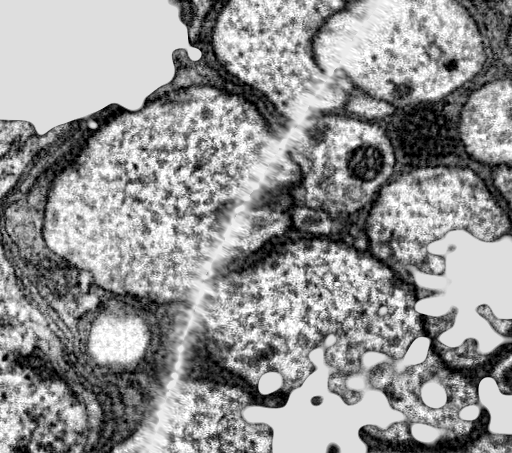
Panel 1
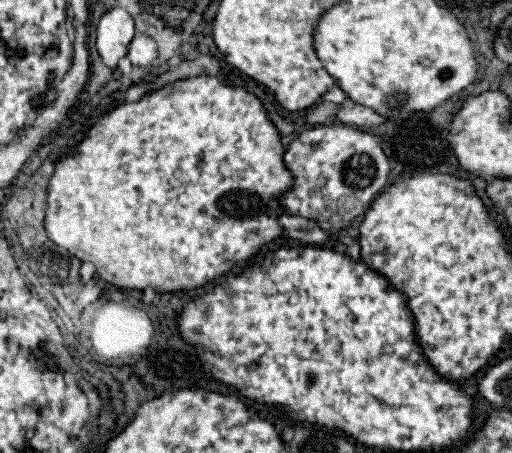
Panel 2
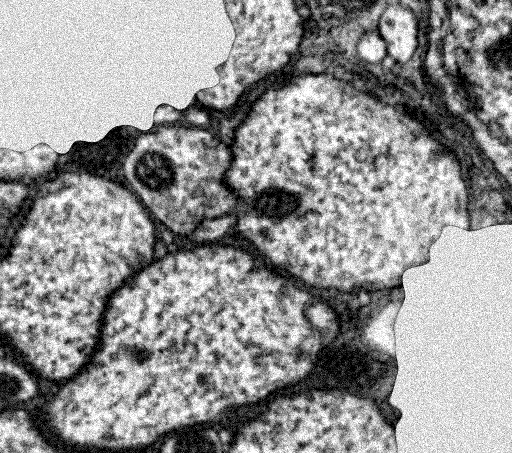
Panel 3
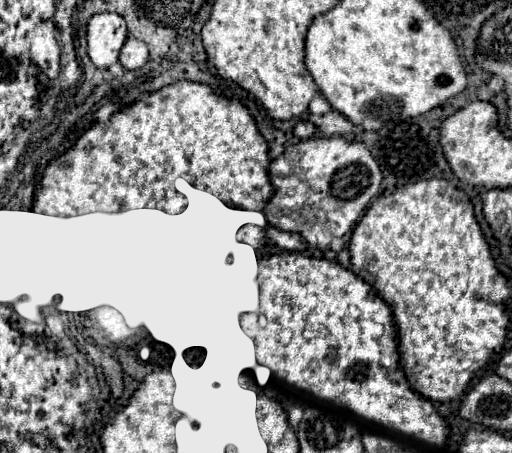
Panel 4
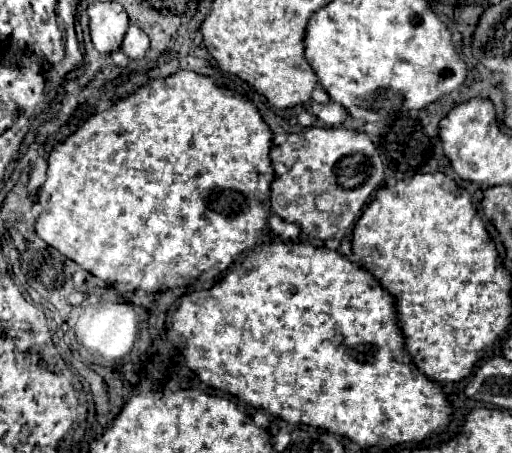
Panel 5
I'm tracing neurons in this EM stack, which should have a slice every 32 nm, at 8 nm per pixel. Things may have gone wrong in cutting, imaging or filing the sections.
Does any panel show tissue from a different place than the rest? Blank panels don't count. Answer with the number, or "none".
none

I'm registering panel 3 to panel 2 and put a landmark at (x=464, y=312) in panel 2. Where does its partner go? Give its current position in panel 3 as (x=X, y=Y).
(x=47, y=312)

